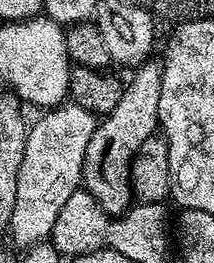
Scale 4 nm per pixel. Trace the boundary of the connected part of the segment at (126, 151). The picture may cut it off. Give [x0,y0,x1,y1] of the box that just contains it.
[82,60,161,216]

